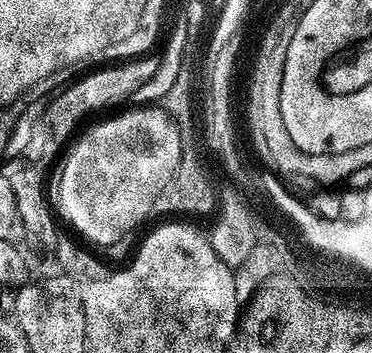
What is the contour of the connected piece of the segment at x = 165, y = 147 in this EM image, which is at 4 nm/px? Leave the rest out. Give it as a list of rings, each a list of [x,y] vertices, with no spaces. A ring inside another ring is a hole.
[[[141,105],[122,112],[114,119],[95,124],[70,149],[61,171],[57,199],[55,195],[60,218],[65,218],[83,238],[101,245],[125,239],[128,231],[150,218],[151,201],[167,185],[169,171],[175,169],[181,155],[180,129],[166,110]]]

